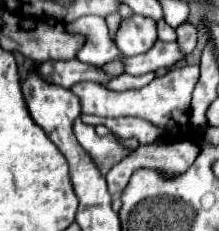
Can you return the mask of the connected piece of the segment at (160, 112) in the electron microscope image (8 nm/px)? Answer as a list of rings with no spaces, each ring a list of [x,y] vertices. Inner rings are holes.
[[[183,66],[183,68],[171,68],[167,76],[155,78],[151,84],[139,90],[125,90],[121,94],[111,94],[109,90],[103,90],[103,86],[97,82],[77,82],[71,86],[71,92],[79,94],[83,102],[83,114],[145,118],[163,128],[166,139],[171,140],[174,132],[174,140],[178,140],[181,134],[182,139],[189,137],[189,104],[197,80],[199,80],[199,66]]]

